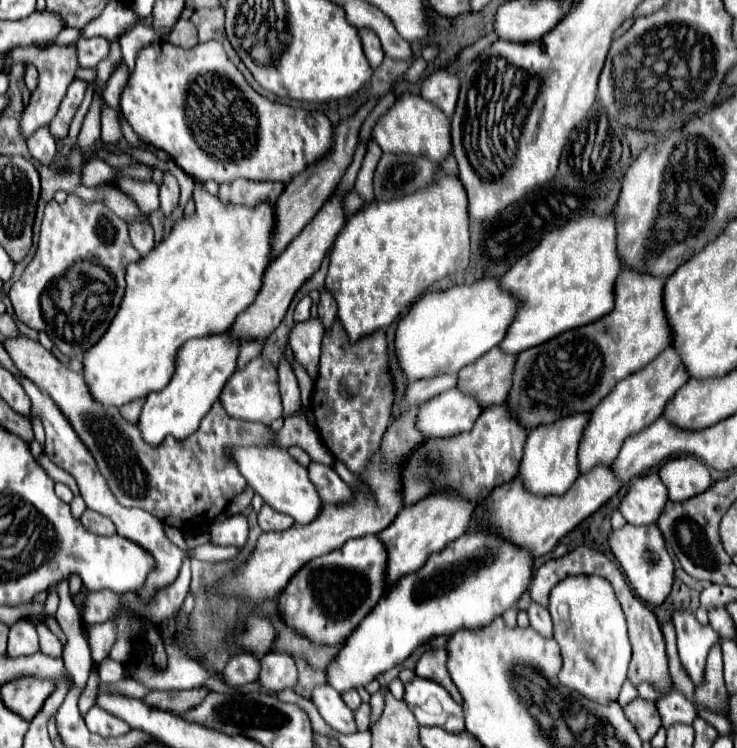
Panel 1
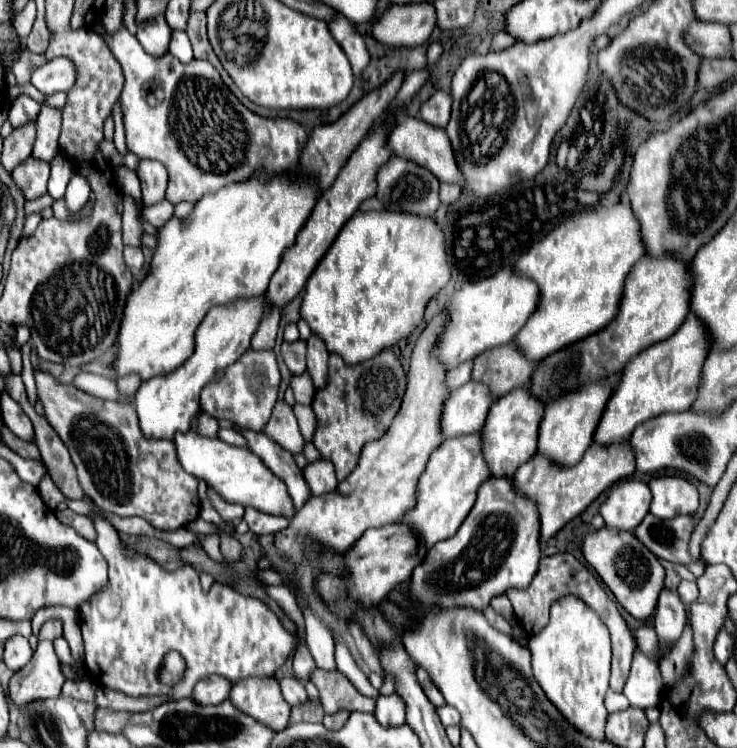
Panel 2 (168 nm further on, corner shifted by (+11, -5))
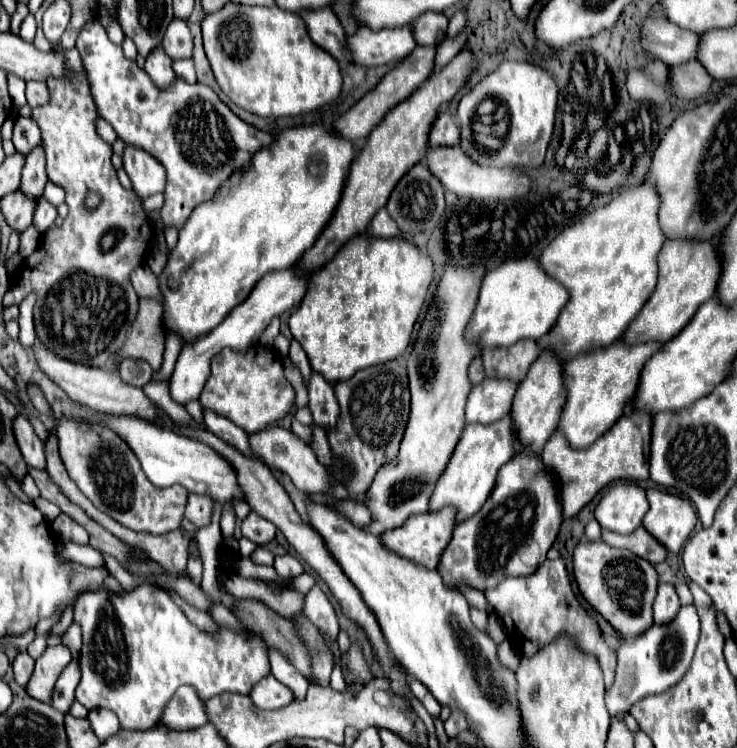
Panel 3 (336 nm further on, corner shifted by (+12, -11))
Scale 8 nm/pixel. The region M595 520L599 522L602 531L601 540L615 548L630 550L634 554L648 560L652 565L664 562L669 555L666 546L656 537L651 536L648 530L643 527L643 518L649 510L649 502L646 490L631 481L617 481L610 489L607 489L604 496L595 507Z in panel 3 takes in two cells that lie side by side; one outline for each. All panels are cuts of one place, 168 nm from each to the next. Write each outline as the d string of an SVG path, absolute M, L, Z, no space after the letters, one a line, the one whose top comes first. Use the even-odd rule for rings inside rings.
M617 481L605 491L595 508L595 520L600 523L603 530L626 535L632 534L639 526L643 525L644 515L649 510L649 502L646 490L638 486L636 482Z
M643 525L639 526L632 534L622 535L608 530L603 530L601 534L601 540L606 544L615 548L630 550L640 558L648 560L652 565L664 562L666 556L669 555L666 546L656 537L651 536Z

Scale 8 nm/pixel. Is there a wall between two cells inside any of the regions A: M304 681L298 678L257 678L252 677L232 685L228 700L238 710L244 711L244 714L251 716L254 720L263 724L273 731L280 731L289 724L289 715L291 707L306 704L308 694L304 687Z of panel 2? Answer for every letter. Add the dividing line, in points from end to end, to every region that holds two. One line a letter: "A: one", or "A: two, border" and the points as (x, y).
A: two, border (276, 679), (280, 694), (290, 707)

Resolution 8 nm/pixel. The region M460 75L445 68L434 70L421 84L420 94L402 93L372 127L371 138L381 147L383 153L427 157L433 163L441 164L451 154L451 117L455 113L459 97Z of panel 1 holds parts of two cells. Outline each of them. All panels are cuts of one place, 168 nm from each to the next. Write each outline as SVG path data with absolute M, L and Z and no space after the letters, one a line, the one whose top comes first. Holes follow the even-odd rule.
M445 68L434 70L421 84L420 95L425 101L437 105L446 117L451 118L455 113L460 82L460 75L448 72Z
M402 93L372 127L371 138L381 147L383 153L427 157L433 163L441 164L451 154L451 118L441 113L437 105L425 101L419 94Z

